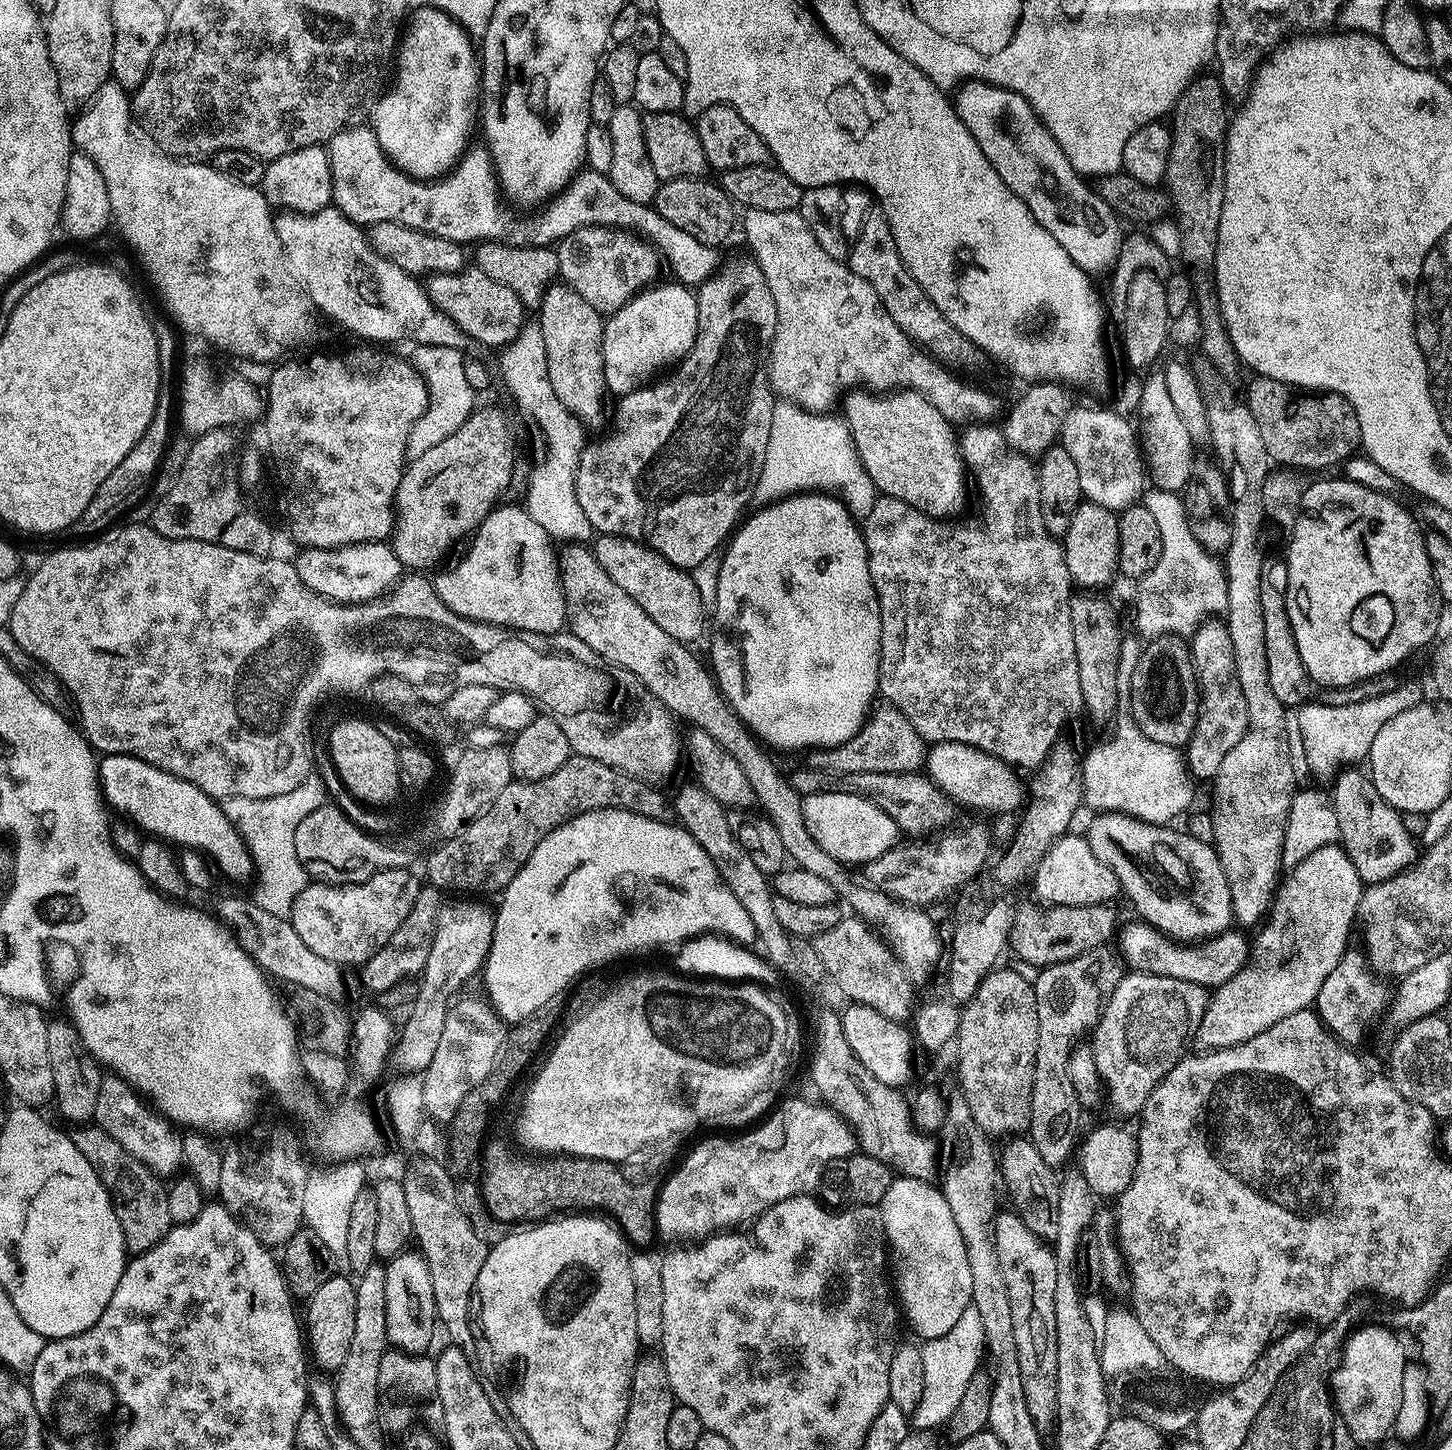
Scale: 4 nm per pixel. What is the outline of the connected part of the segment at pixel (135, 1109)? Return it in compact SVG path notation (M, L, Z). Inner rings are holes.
M111 1074L103 1077L99 1087L98 1102L94 1107L94 1124L95 1127L106 1130L110 1138L115 1138L128 1153L134 1154L134 1158L141 1160L154 1175L172 1178L181 1171L184 1162L182 1154L184 1136L181 1129L145 1103L120 1077Z

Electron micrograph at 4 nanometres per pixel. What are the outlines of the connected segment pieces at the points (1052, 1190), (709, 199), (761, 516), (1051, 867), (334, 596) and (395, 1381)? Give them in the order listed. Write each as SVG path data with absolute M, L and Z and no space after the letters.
M1012 1138L998 1156L998 1172L1002 1184L1008 1187L1011 1207L1022 1218L1026 1230L1030 1230L1039 1240L1054 1242L1058 1238L1058 1194L1060 1180L1057 1169L1050 1167L1042 1158L1039 1147L1028 1138Z
M695 176L694 178L674 178L665 180L656 191L654 207L666 222L678 226L678 230L686 230L698 242L706 246L719 249L732 236L732 227L737 227L738 211L737 205L731 196L720 187L719 183L708 181L708 178Z
M827 494L785 496L783 500L778 500L774 504L765 504L755 510L757 512L752 517L749 515L733 531L723 549L724 556L719 557L718 594L714 605L716 629L712 632L710 671L716 678L720 693L728 699L728 705L738 714L740 721L769 749L781 748L784 752L800 752L803 748L808 748L807 750L833 748L854 738L854 734L858 734L858 730L866 723L873 711L872 699L877 699L880 687L878 666L880 665L882 618L874 582L870 578L870 562L864 533L861 525L848 513L847 506L835 496Z
M1072 835L1061 836L1036 865L1034 877L1036 876L1037 896L1050 906L1053 904L1062 906L1111 905L1112 899L1121 895L1120 883L1114 870L1110 870L1106 862L1102 862L1093 854L1083 835Z
M377 542L374 544L346 544L341 548L304 548L301 556L294 560L298 570L298 578L310 590L314 590L320 596L327 596L330 600L338 600L341 603L361 604L366 600L383 595L392 588L402 576L402 565L394 550L387 543Z
M395 1350L385 1352L382 1366L378 1366L378 1394L380 1419L389 1433L392 1431L404 1434L416 1425L428 1430L436 1430L443 1425L444 1415L442 1402L438 1398L436 1362L431 1355L411 1356Z

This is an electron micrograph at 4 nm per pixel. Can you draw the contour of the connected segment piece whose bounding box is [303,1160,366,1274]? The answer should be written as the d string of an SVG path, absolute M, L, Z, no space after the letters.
M356 1160L341 1161L328 1166L328 1169L309 1175L303 1199L305 1227L314 1231L330 1251L332 1269L335 1273L350 1272L350 1260L347 1257L347 1223L350 1222L351 1207L360 1191L365 1189L364 1168Z

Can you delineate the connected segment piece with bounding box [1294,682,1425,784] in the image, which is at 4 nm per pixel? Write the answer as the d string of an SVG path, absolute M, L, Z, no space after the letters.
M1400 682L1400 683L1397 683L1397 686L1396 686L1395 690L1393 690L1393 691L1387 691L1386 694L1378 695L1378 696L1374 697L1374 699L1367 699L1364 702L1351 703L1350 706L1322 706L1321 704L1317 704L1315 702L1309 702L1304 705L1301 705L1297 709L1298 716L1297 716L1296 720L1294 718L1294 728L1295 728L1295 731L1296 731L1296 728L1298 730L1298 736L1300 738L1300 744L1299 744L1299 740L1298 740L1298 746L1299 746L1299 749L1300 749L1300 746L1302 748L1302 756L1304 758L1304 762L1306 764L1307 770L1318 781L1320 781L1320 782L1316 781L1317 783L1320 783L1320 784L1326 784L1326 783L1322 783L1322 782L1331 783L1336 778L1336 776L1338 776L1340 774L1340 772L1342 772L1343 769L1345 769L1346 767L1357 765L1354 763L1356 763L1358 761L1360 761L1360 763L1361 763L1364 759L1367 759L1370 747L1374 744L1375 735L1378 734L1379 730L1382 730L1382 726L1384 726L1387 721L1390 721L1390 719L1394 718L1395 715L1400 714L1402 712L1402 710L1408 710L1409 708L1411 708L1411 706L1421 703L1423 701L1423 698L1425 697L1425 696L1423 696L1423 694L1424 694L1424 692L1418 683L1406 682L1403 684L1403 682Z

